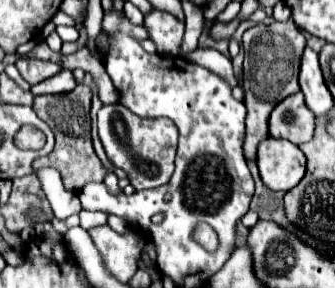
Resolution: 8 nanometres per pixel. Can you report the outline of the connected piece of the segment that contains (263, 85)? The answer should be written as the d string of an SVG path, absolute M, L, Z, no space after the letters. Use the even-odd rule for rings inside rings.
M271 22L271 24L255 24L243 34L243 88L245 88L245 106L247 106L247 134L243 142L243 154L247 162L253 162L257 156L257 146L261 140L269 136L269 114L271 110L287 96L299 92L299 66L301 54L305 50L305 36L293 24L287 22Z

